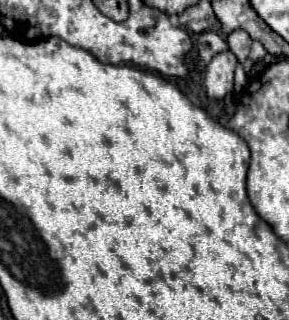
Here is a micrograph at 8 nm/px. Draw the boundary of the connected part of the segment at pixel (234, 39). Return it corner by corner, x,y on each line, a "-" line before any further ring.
233,30
229,36
227,36
227,44
229,44
229,50
237,56
237,60
243,64
247,58
249,58
249,50
251,50
251,38
245,30

